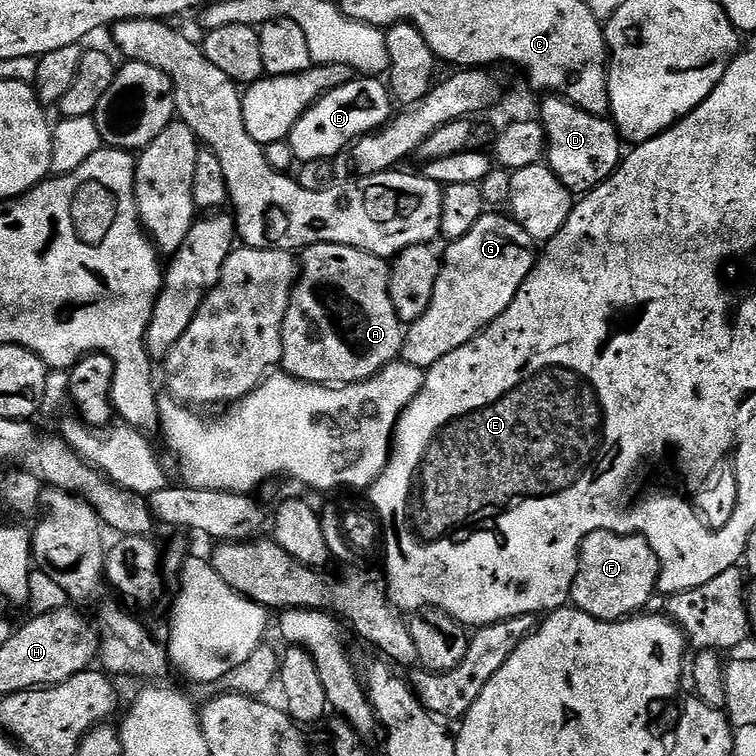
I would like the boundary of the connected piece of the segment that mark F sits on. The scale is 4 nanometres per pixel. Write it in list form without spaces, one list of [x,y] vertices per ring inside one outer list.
[[[595,531],[583,540],[581,564],[572,583],[570,600],[580,612],[617,623],[645,609],[657,593],[659,580],[660,559],[647,539],[639,534],[622,536],[610,531]]]

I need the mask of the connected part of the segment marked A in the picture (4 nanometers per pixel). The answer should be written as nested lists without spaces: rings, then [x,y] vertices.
[[[319,244],[304,249],[302,271],[284,319],[283,371],[307,384],[343,386],[368,380],[388,364],[397,363],[404,350],[406,328],[400,323],[390,298],[389,271],[389,265],[381,257],[354,246]]]

